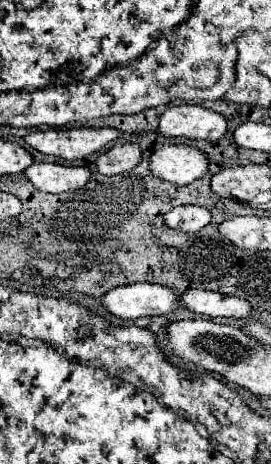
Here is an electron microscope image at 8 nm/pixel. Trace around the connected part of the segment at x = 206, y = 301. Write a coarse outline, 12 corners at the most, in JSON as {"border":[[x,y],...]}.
{"border":[[185,291],[181,303],[203,317],[249,319],[251,303],[215,291]]}

